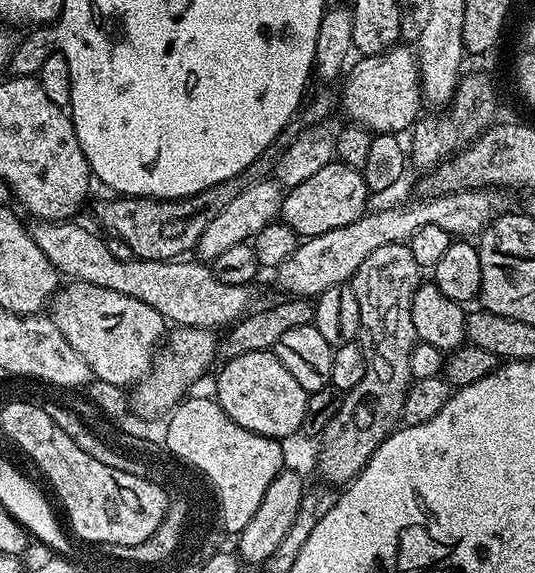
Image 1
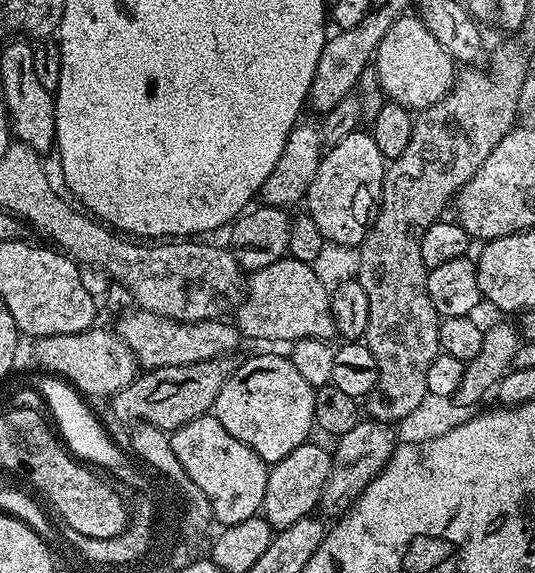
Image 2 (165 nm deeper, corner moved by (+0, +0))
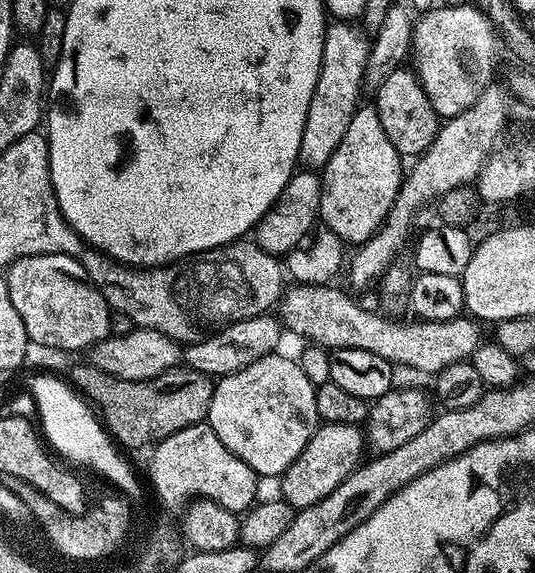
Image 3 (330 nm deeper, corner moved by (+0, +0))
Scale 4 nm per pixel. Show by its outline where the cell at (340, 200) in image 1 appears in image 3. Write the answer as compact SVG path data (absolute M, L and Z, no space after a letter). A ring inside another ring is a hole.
M375 106L356 109L338 150L322 169L322 202L319 219L327 231L338 234L345 245L359 246L376 233L400 189L402 157L386 136Z

